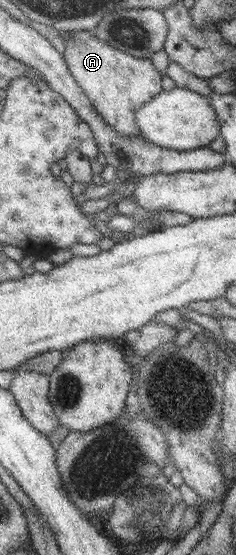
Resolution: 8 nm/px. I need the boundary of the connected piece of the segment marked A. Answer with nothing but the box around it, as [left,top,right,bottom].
[64,31,163,135]

